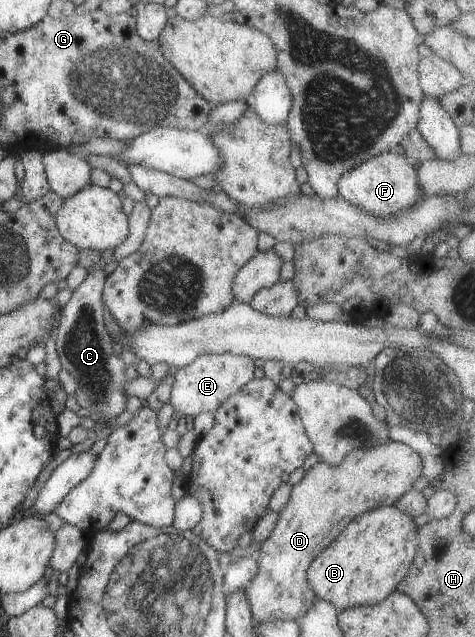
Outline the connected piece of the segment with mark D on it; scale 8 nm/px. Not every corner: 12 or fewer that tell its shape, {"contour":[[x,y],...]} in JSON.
{"contour":[[401,442],[319,460],[254,554],[253,621],[314,603],[306,570],[421,475]]}

